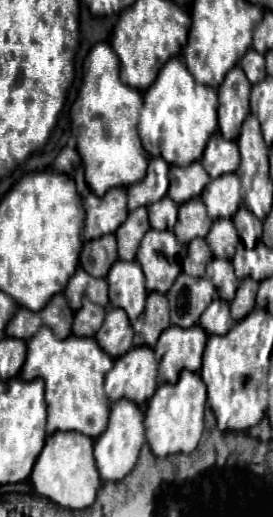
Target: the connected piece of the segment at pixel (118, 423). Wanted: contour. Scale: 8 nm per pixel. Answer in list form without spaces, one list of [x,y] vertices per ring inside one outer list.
[[[120,398],[118,402],[112,404],[110,422],[108,422],[106,432],[102,436],[98,436],[94,442],[94,458],[96,458],[100,478],[104,482],[116,482],[116,480],[122,480],[126,474],[130,474],[144,442],[146,442],[144,414],[140,412],[140,408],[134,402]]]

